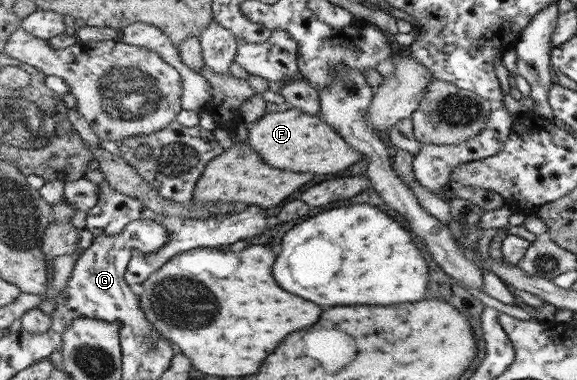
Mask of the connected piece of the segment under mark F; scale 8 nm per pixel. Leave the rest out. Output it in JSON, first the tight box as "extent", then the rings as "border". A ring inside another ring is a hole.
{"extent":[247,106,364,174],"border":[[[291,106],[264,114],[258,122],[251,124],[247,137],[247,144],[257,151],[268,165],[296,173],[343,174],[350,165],[364,158],[363,153],[354,149],[319,115],[310,115]]]}

